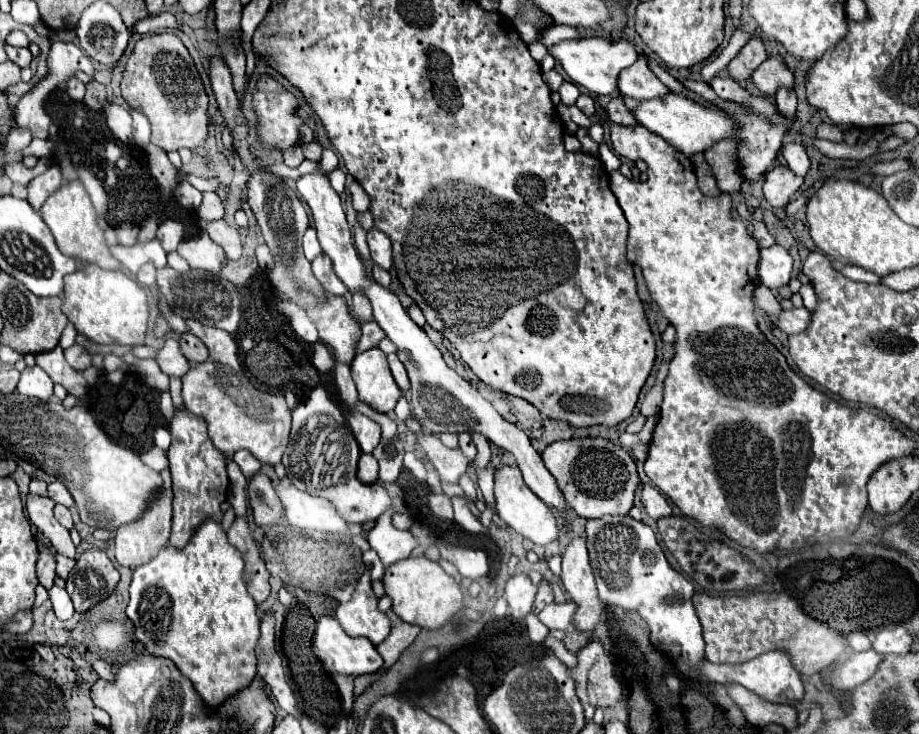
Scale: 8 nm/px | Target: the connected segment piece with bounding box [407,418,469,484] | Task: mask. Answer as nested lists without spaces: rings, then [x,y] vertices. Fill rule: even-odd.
[[[411,418],[407,422],[407,426],[417,434],[419,446],[429,456],[431,464],[439,470],[441,480],[447,484],[459,484],[459,478],[467,472],[467,464],[469,464],[467,458],[463,456],[463,452],[459,448],[451,450],[451,448],[443,446],[439,436],[435,436],[435,434],[421,434],[415,418]]]

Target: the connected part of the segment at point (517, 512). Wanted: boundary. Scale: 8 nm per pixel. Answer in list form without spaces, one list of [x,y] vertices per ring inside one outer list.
[[[509,466],[497,468],[497,472],[495,472],[495,500],[497,500],[497,514],[499,514],[499,518],[507,526],[511,526],[517,534],[521,534],[523,538],[531,540],[537,546],[547,546],[547,544],[551,544],[551,542],[557,540],[559,526],[557,526],[557,520],[553,516],[551,508],[545,506],[541,502],[541,498],[537,498],[523,484],[519,468],[509,468]]]

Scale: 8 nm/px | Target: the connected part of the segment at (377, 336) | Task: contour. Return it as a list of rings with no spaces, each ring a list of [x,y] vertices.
[[[367,322],[363,324],[363,336],[357,344],[357,352],[365,352],[369,348],[375,348],[379,344],[379,340],[385,338],[385,332],[379,328],[377,322]]]

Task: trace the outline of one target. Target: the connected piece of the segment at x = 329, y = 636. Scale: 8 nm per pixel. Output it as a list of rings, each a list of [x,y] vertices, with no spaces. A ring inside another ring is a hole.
[[[322,616],[316,626],[313,639],[313,652],[321,662],[325,672],[335,682],[341,696],[344,714],[348,716],[354,702],[353,681],[356,677],[377,672],[383,666],[383,658],[367,638],[351,638],[331,616]],[[321,626],[321,628],[319,628]]]

